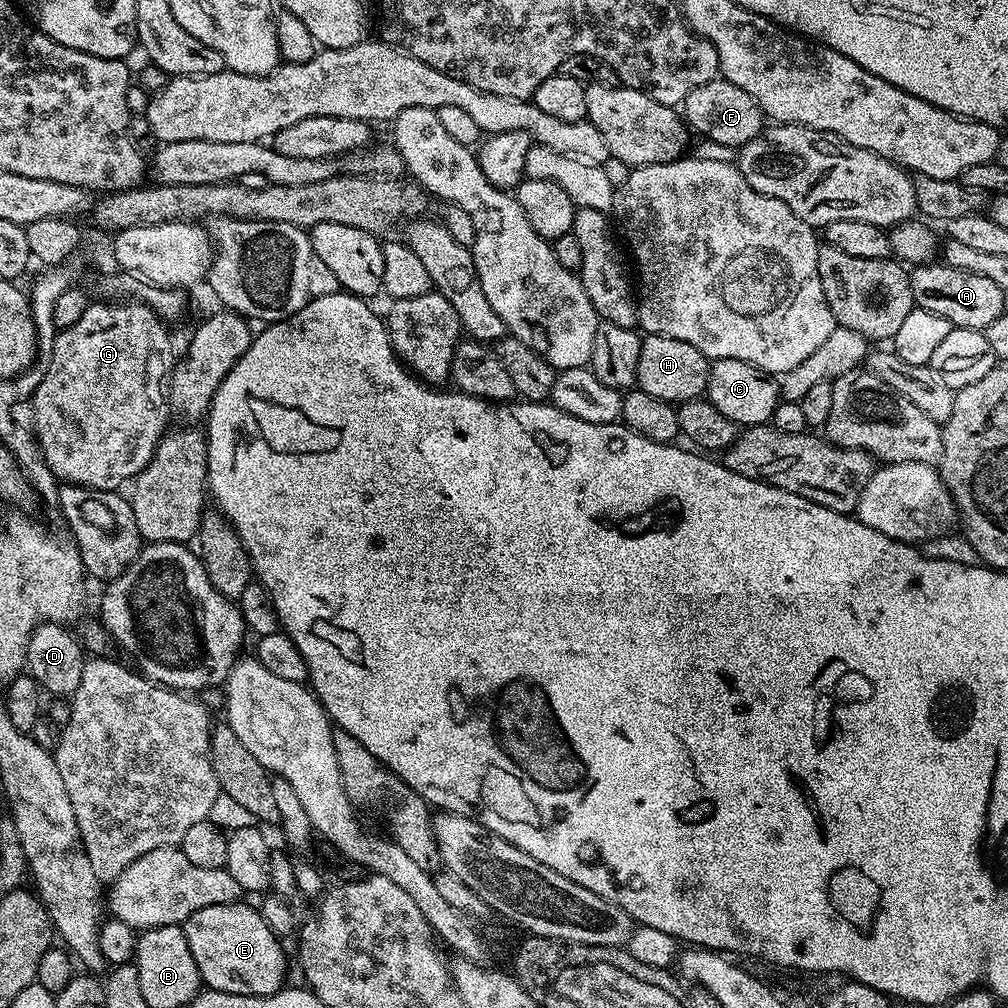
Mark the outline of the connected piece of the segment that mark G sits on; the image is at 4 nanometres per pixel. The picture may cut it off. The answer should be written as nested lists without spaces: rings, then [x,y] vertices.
[[[89,303],[86,314],[74,326],[56,333],[44,377],[32,395],[32,409],[40,456],[57,481],[98,490],[119,489],[119,484],[127,485],[148,465],[169,427],[166,385],[178,356],[172,353],[169,325],[148,304],[135,303]]]

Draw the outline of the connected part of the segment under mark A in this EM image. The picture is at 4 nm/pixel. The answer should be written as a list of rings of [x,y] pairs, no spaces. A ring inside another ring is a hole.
[[[933,262],[915,265],[909,271],[908,277],[915,307],[942,314],[942,318],[949,320],[953,328],[983,330],[1006,310],[1006,293],[996,283],[990,282],[990,278],[982,278],[982,274],[970,274],[966,270],[949,268],[943,263]]]

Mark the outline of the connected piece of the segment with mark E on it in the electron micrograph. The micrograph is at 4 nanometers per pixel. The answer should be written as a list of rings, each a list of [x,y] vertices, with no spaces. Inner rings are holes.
[[[245,902],[223,904],[222,906],[206,906],[185,920],[182,927],[186,934],[186,942],[190,942],[190,954],[194,954],[194,962],[198,962],[200,979],[205,989],[226,994],[246,994],[247,996],[269,996],[285,987],[284,975],[288,972],[288,960],[284,957],[281,937],[266,926],[262,914],[255,907]]]

